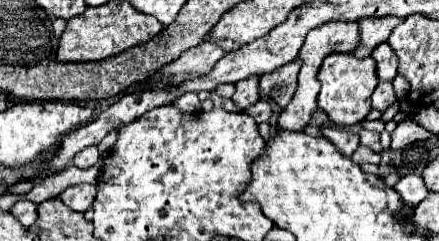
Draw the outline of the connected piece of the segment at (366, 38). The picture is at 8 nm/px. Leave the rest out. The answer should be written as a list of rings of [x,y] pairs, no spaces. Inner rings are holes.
[[[364,17],[360,19],[360,45],[354,51],[356,57],[368,57],[376,45],[388,41],[392,29],[402,23],[400,17]]]

